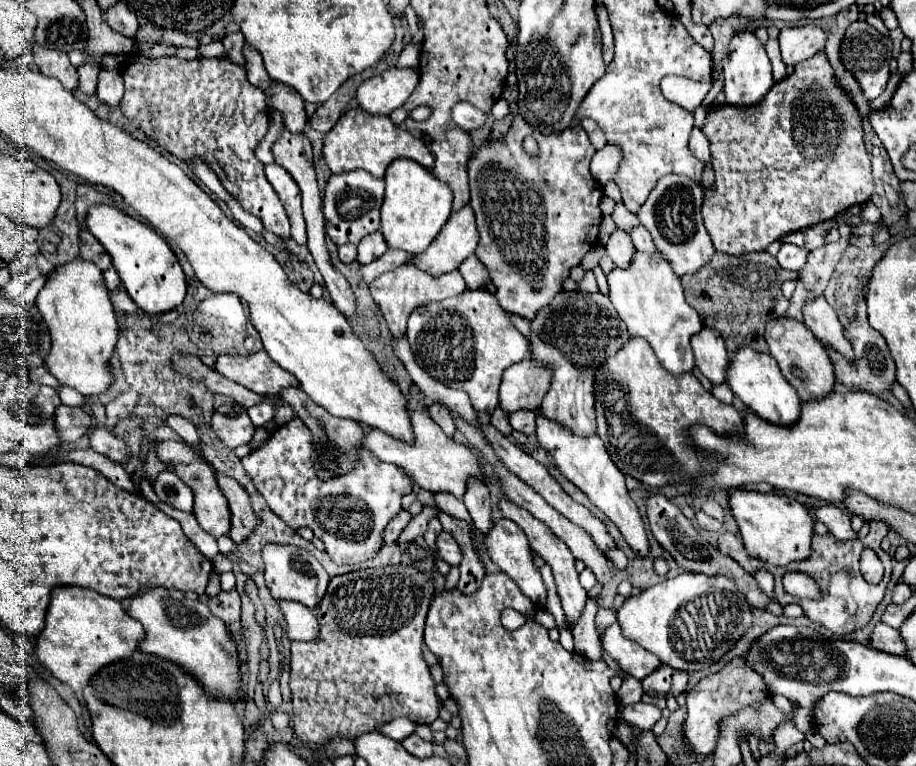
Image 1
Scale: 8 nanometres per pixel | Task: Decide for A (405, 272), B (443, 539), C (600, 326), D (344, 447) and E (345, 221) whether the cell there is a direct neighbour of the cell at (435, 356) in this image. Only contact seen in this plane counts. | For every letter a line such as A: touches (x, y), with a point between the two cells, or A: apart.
A: touches (428, 303)
B: apart
C: touches (529, 349)
D: apart
E: apart

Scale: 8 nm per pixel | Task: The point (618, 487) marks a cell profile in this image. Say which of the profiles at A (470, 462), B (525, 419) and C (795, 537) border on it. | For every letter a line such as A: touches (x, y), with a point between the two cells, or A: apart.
A: apart
B: touches (534, 422)
C: apart

